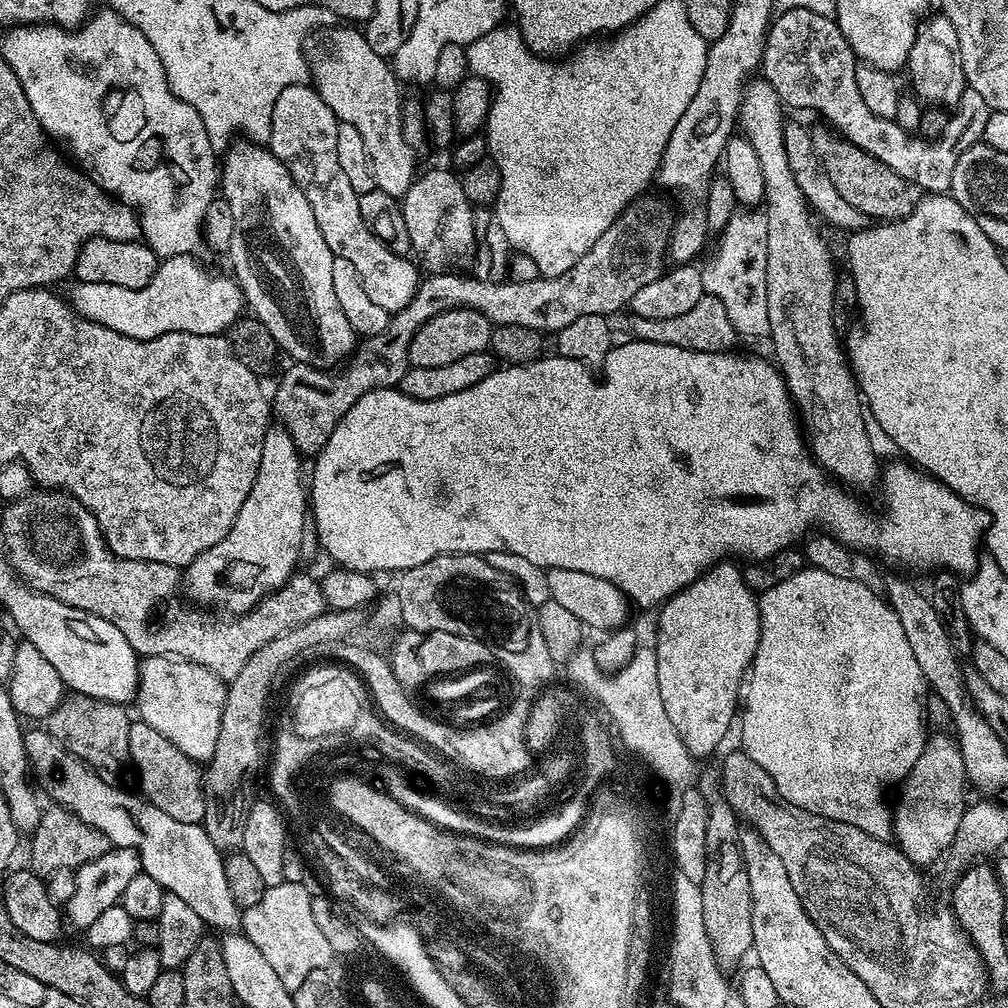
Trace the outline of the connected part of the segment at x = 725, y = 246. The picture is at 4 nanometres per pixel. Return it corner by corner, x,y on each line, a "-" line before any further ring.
760,210
737,212
728,222
719,237
720,250
713,262
701,267
703,274
703,288
707,295
718,297
726,309
727,318
739,335
769,337
770,318
766,299
766,245
769,222
767,215

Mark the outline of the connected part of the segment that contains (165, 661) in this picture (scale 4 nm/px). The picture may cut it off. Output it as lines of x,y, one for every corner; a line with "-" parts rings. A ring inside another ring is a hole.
153,654
139,665
139,719
154,726
162,738
170,738
170,742
174,742
174,746
191,760
207,762
212,759
218,746
218,732
227,698
228,684
221,676
192,660

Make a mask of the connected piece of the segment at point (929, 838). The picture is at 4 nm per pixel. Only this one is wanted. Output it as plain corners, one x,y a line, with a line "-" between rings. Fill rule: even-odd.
929,735
924,741
920,763
902,781
900,801
894,804
894,840
913,864
923,866
941,855
940,860
952,847
952,839
966,809
964,784
967,780
957,741
951,737

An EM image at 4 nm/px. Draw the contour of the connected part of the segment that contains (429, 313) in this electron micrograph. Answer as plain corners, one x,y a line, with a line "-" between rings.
610,226
566,274
552,279
537,278
530,282
494,283
489,278
479,280
476,276
455,276
457,273
452,270
429,275
427,278
421,279
420,286
416,289
416,294
408,305
389,315
386,330
382,330
382,334
367,337
359,345
347,363
349,366
345,372
331,376
334,374
328,370
312,368
310,365
295,362
289,363
289,368
285,370
284,377
281,378
280,385
276,388
276,397
273,395
270,400
275,419
276,416
280,419
277,421
288,432
297,452
319,454
326,446
330,434
334,434
338,422
344,419
346,410
350,410
354,406
354,402
358,402
358,398
362,398
362,394
373,392
379,388
395,388
399,385
400,379
408,373
410,367
408,362
410,342
414,342
414,334
418,334
420,327
430,318
455,308
465,308
481,312
494,326
501,324
526,326
543,334
555,334
561,332
566,326
570,326
575,319
584,317
586,314
596,313
603,316
618,311
622,306
621,282
624,282
627,264
624,237

